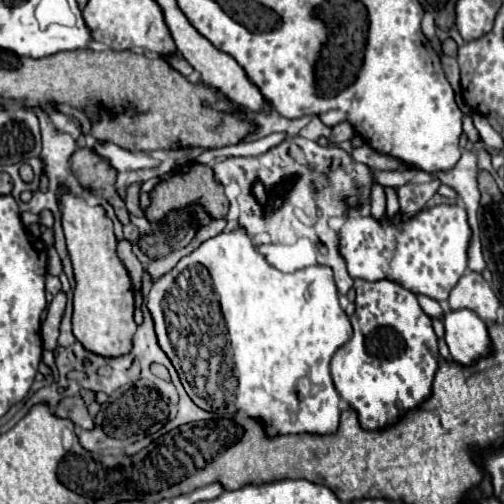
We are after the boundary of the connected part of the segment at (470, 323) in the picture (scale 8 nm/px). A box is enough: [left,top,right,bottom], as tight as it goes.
[444,311,494,367]

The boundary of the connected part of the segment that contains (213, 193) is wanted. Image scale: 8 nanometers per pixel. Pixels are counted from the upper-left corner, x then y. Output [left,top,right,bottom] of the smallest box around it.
[146,165,228,223]

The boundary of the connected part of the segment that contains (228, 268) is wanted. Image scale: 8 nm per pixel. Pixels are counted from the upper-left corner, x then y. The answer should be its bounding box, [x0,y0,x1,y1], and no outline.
[148,229,352,437]

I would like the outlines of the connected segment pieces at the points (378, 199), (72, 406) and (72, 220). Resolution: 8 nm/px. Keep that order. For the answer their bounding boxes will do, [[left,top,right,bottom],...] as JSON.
[[370,185,386,221],[54,395,94,429],[60,189,136,357]]

